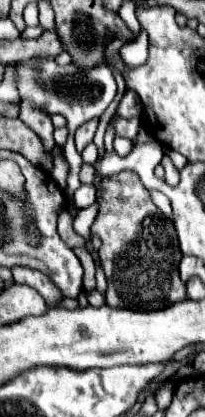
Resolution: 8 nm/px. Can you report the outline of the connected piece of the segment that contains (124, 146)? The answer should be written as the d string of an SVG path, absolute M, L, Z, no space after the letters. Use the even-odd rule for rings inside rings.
M115 137L113 147L115 147L115 153L117 153L119 157L125 157L125 155L129 155L129 153L131 153L133 143L131 143L129 139L125 139L125 137Z

